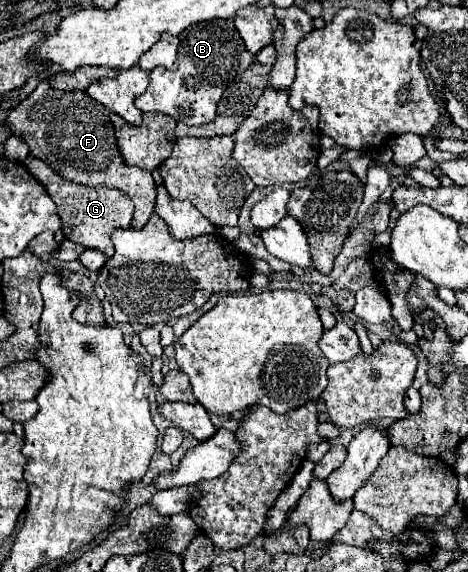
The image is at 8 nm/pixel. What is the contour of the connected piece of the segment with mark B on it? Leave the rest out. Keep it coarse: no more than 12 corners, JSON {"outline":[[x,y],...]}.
{"outline":[[232,21],[184,29],[178,69],[156,67],[136,97],[200,127],[254,55]]}

